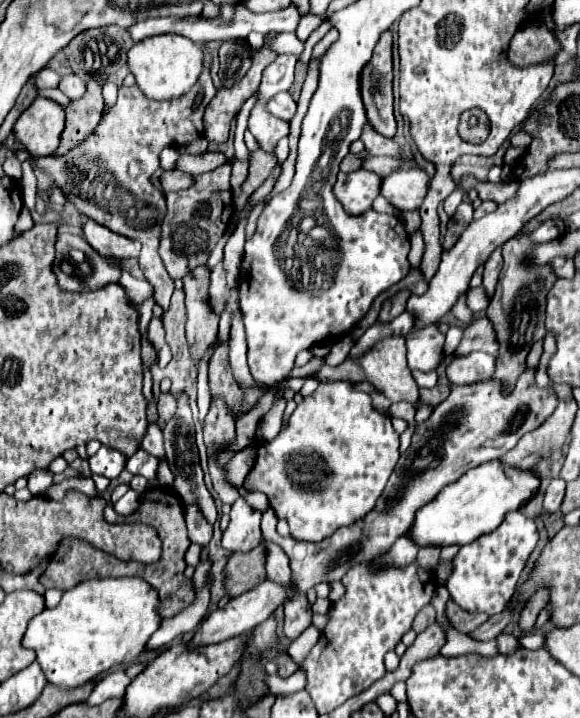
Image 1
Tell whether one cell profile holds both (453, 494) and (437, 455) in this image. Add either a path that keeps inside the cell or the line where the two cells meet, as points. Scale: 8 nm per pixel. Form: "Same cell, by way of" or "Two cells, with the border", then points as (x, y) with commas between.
Two cells, with the border (418, 512), (426, 503), (433, 501), (434, 497), (437, 497), (438, 493), (442, 492), (442, 489), (458, 481), (467, 470), (483, 463)

